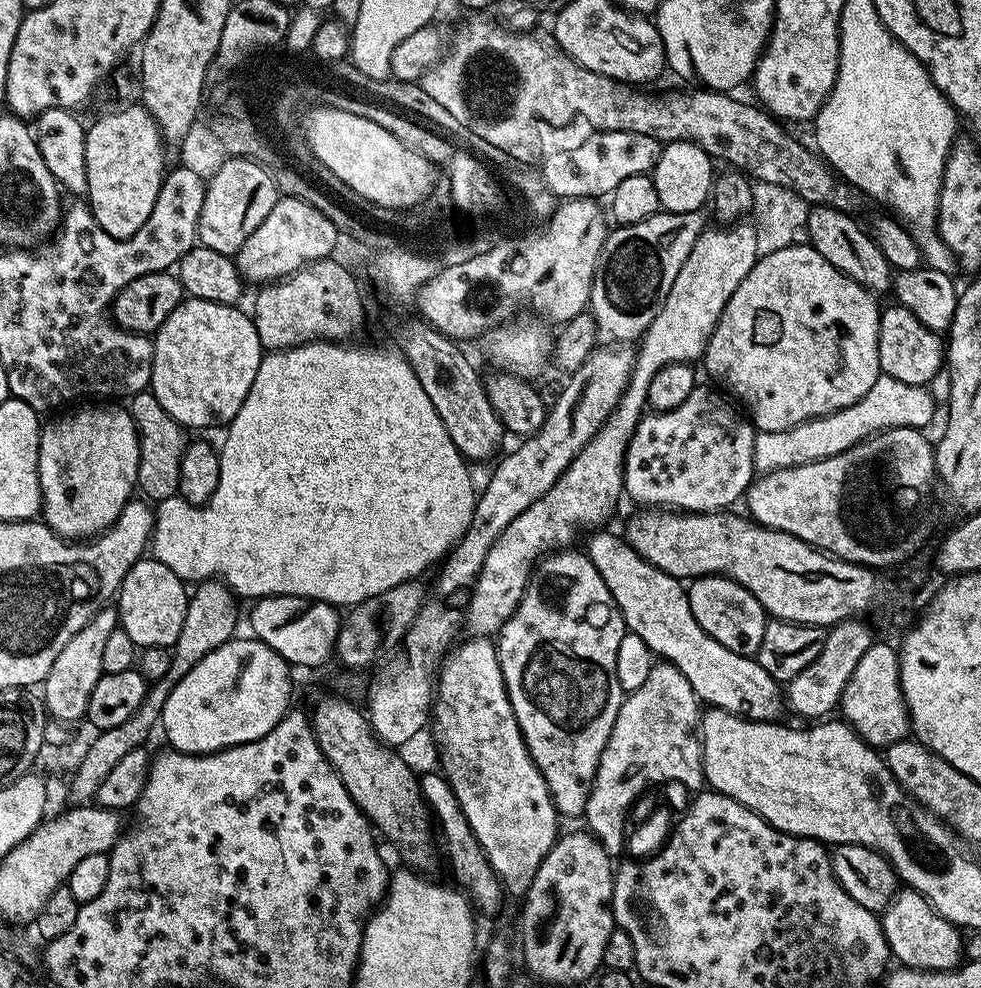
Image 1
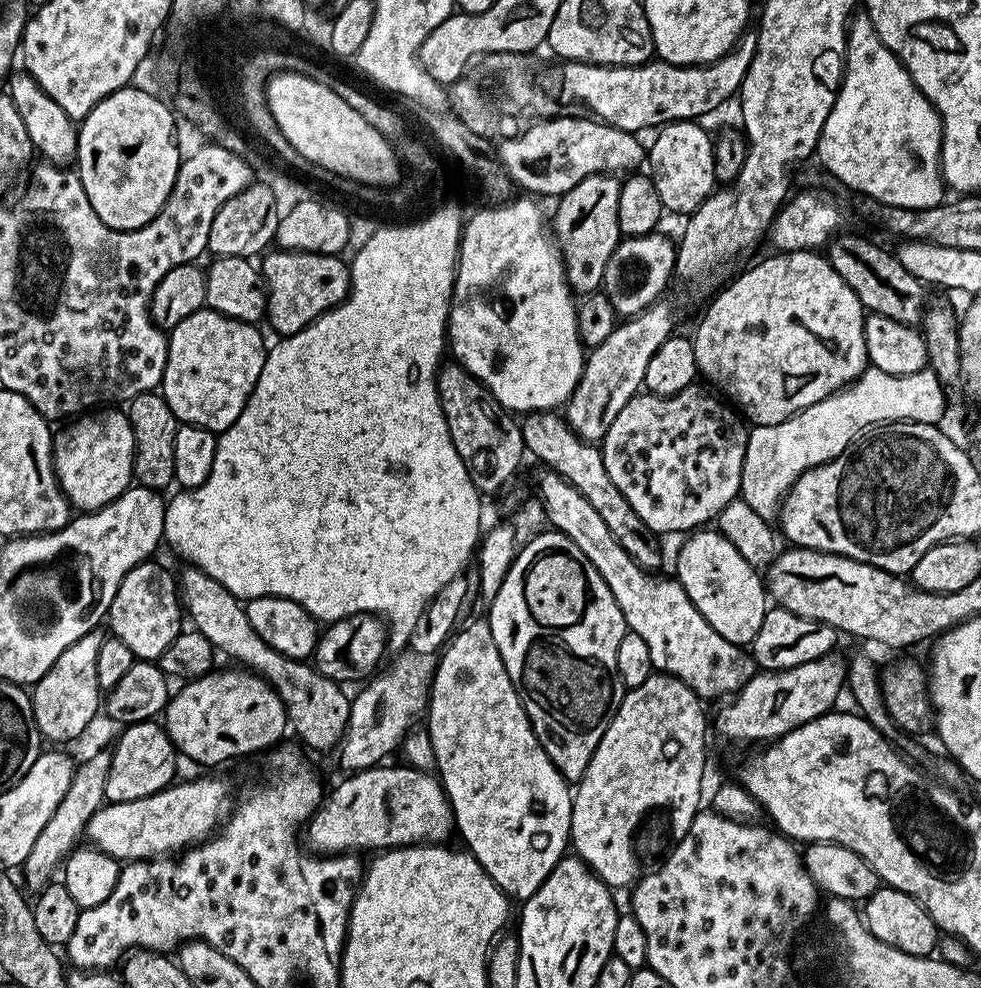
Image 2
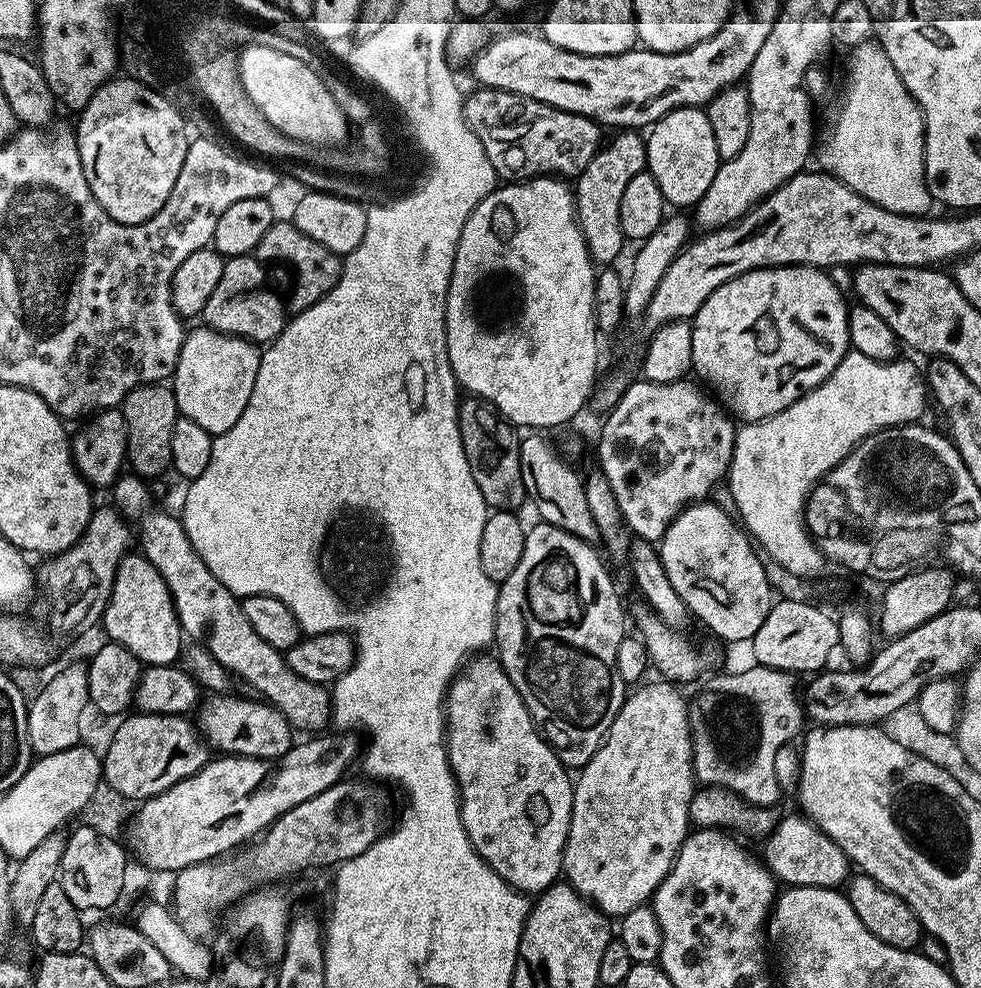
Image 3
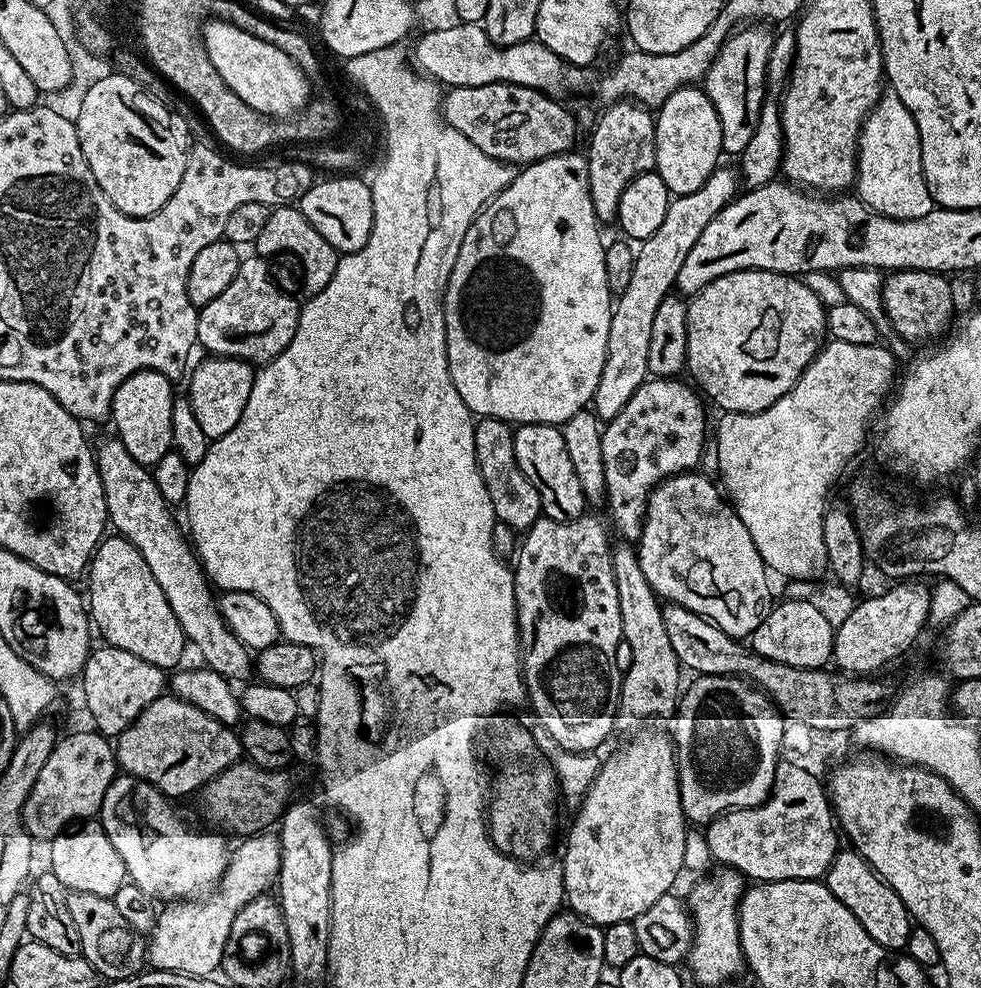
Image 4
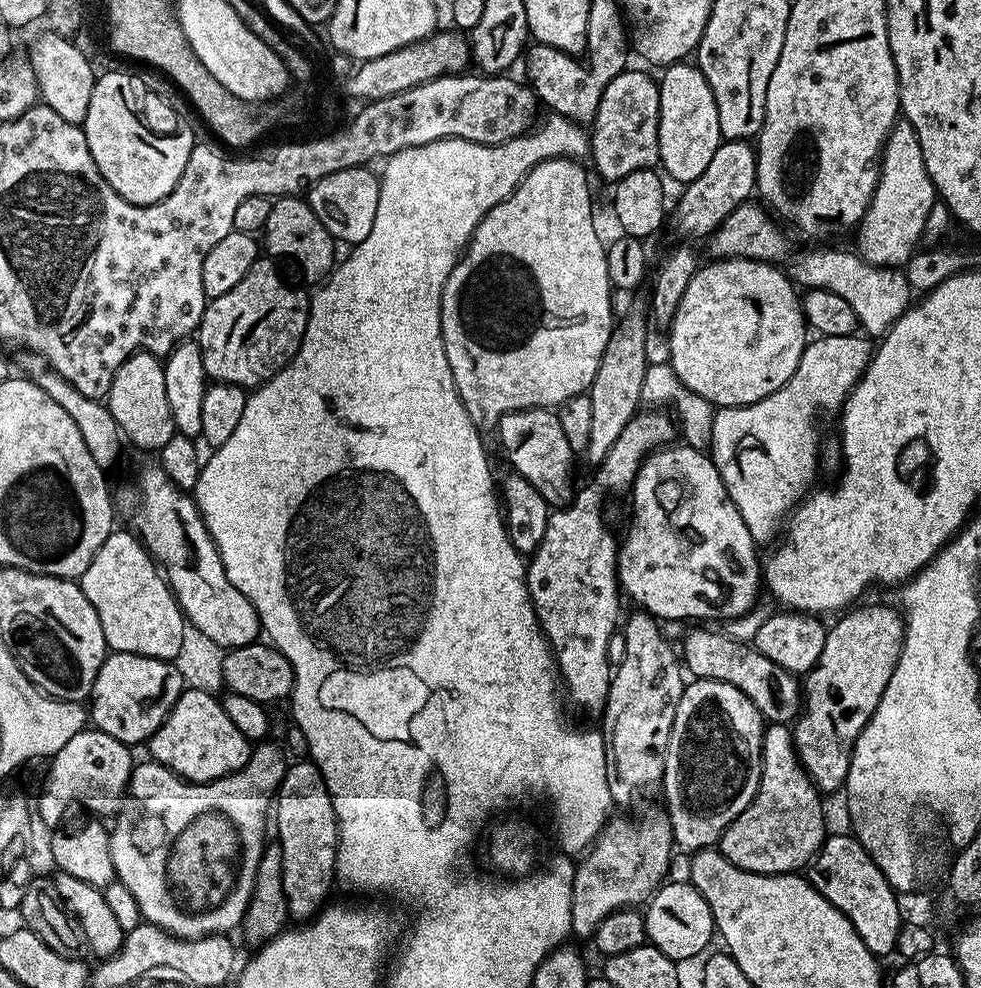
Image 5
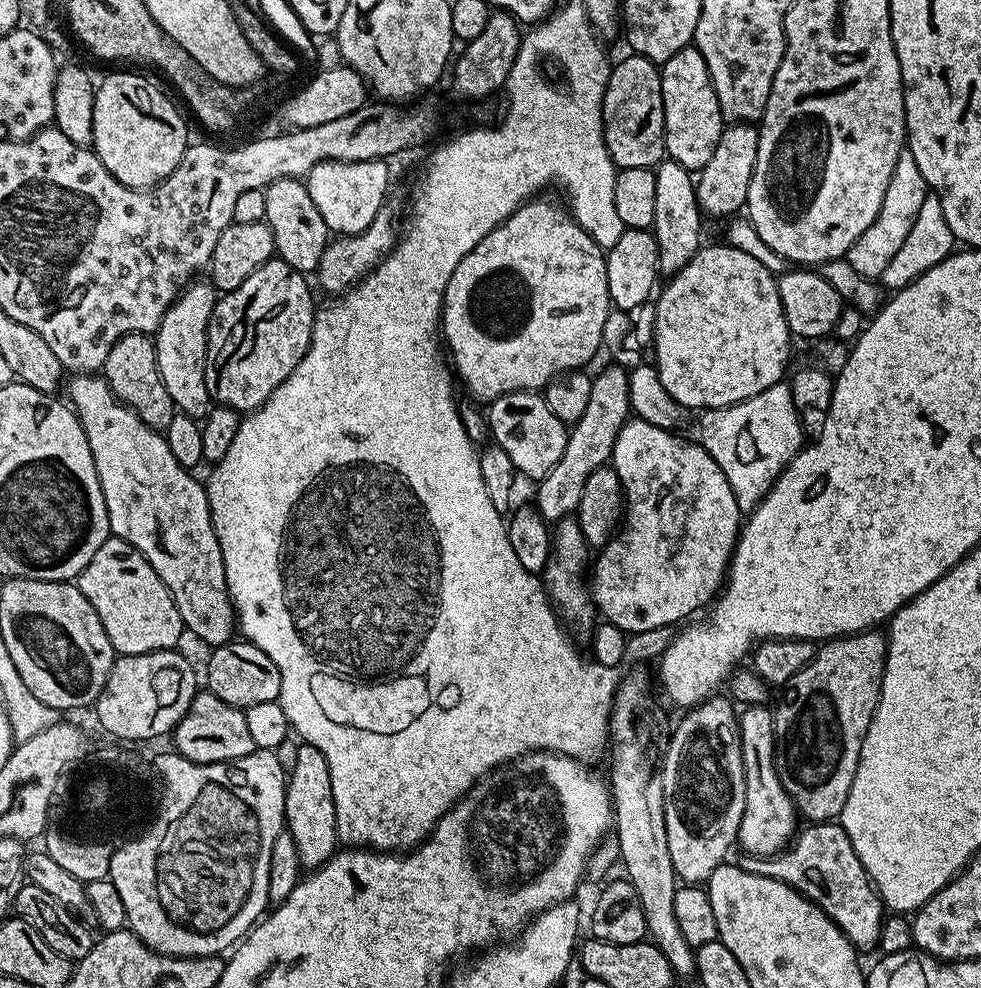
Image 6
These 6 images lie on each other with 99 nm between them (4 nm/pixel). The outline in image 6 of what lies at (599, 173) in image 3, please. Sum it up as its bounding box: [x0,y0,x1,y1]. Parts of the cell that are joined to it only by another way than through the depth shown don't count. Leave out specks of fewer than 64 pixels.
[602,54,665,169]

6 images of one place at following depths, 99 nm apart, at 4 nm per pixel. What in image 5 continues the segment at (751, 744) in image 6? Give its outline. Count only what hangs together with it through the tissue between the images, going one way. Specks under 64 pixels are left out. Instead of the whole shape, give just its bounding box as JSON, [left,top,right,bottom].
[719,723,826,876]

